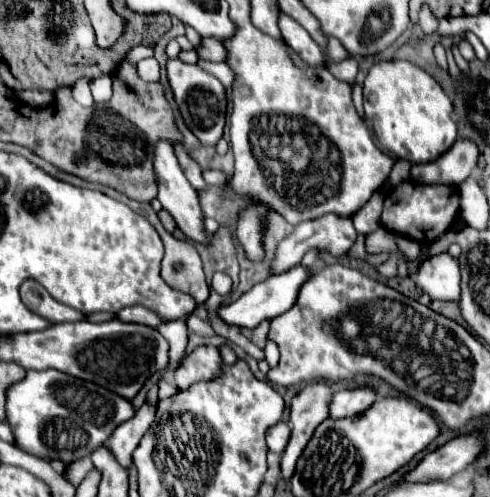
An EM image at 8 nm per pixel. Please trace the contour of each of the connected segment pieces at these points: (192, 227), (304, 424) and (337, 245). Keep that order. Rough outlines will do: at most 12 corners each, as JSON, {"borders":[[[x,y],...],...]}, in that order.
{"borders":[[[169,142],[155,148],[159,202],[177,228],[209,246],[199,194]],[[307,384],[291,400],[291,440],[281,474],[293,468],[313,430],[327,418],[333,390]],[[323,216],[295,226],[269,266],[283,274],[305,252],[339,258],[357,232],[351,218]]]}

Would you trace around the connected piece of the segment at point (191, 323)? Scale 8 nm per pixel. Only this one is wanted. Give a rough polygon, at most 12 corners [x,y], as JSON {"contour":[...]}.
{"contour":[[191,315],[185,321],[190,334],[211,337],[215,334],[208,321]]}

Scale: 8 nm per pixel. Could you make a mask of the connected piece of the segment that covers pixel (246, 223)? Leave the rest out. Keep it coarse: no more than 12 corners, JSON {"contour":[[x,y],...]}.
{"contour":[[251,204],[237,224],[237,238],[249,260],[263,258],[261,216],[269,210]]}

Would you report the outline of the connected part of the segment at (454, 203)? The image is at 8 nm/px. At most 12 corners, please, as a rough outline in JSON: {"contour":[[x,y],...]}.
{"contour":[[402,182],[385,198],[381,224],[419,244],[451,228],[453,186]]}

